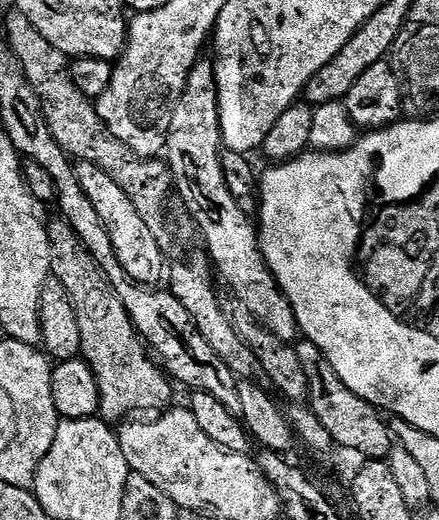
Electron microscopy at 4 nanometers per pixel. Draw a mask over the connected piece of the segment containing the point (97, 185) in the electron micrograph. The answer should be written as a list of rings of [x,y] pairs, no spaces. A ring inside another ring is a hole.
[[[78,161],[75,168],[79,187],[87,191],[87,199],[91,199],[99,219],[103,219],[103,227],[107,227],[107,235],[111,235],[111,247],[115,247],[115,255],[119,255],[119,263],[123,263],[123,271],[127,271],[137,285],[160,286],[167,273],[166,250],[159,247],[155,235],[151,235],[147,223],[143,223],[143,215],[135,211],[135,203],[131,203],[127,191],[92,161]]]

